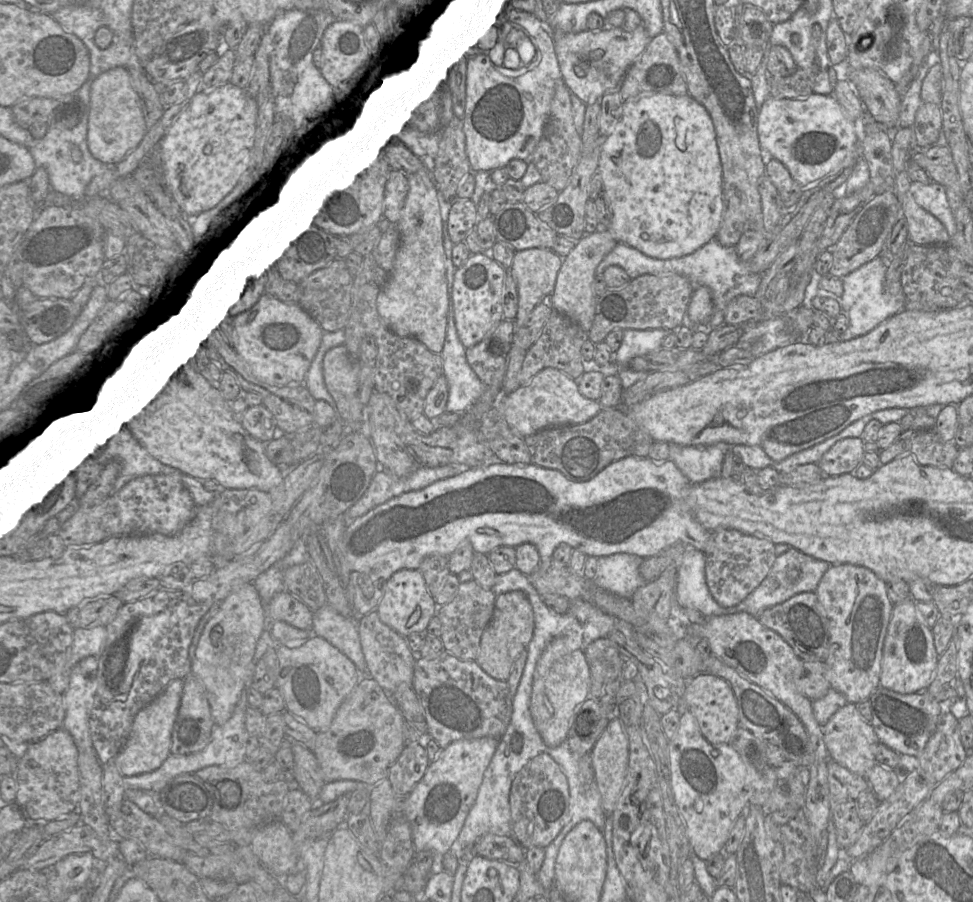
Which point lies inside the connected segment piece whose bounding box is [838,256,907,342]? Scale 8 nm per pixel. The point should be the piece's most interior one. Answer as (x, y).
(864, 300)

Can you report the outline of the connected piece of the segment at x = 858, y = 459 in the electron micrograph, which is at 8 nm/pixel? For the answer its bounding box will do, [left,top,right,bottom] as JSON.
[817,438,864,477]

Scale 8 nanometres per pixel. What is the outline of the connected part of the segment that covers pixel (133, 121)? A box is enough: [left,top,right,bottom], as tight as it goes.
[87,67,145,164]

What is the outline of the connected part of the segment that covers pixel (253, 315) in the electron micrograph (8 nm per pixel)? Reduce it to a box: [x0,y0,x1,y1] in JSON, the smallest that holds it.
[232,293,323,386]

